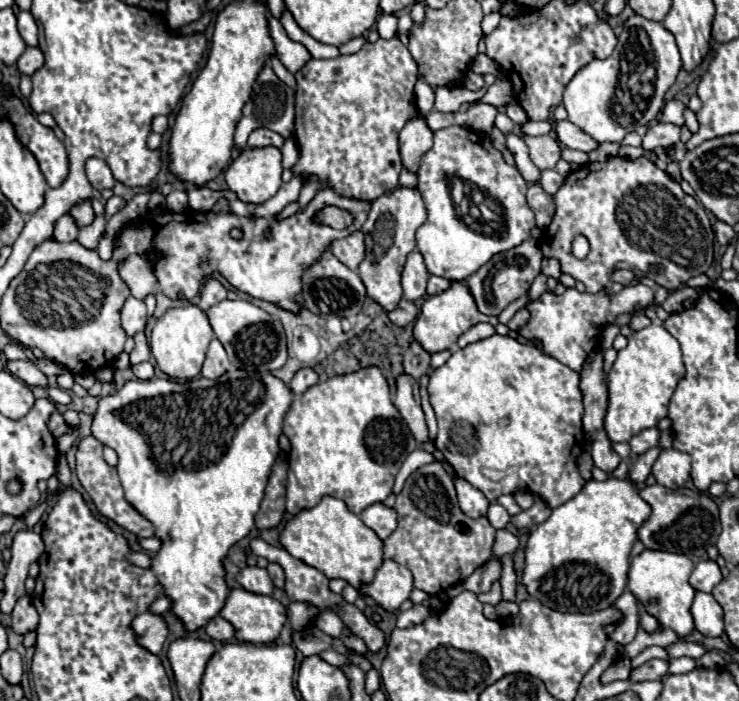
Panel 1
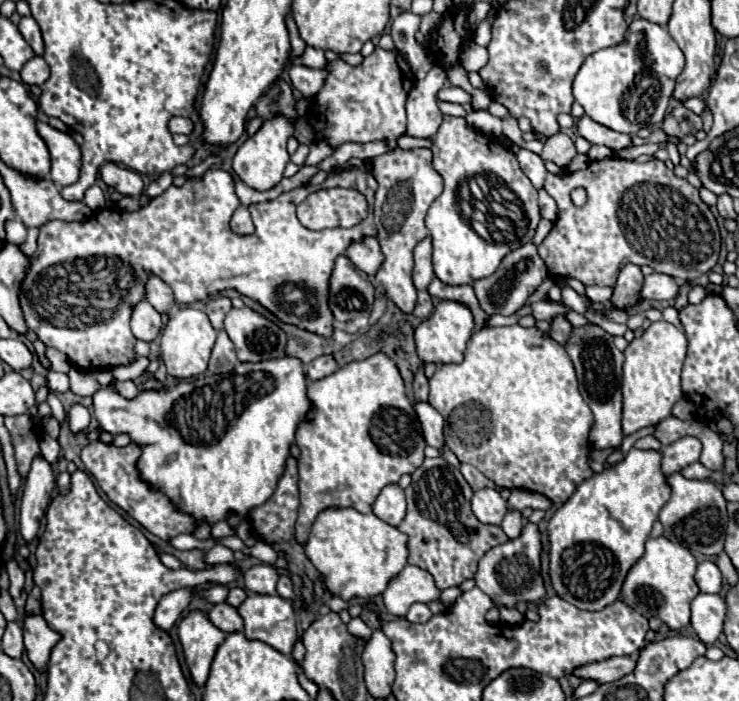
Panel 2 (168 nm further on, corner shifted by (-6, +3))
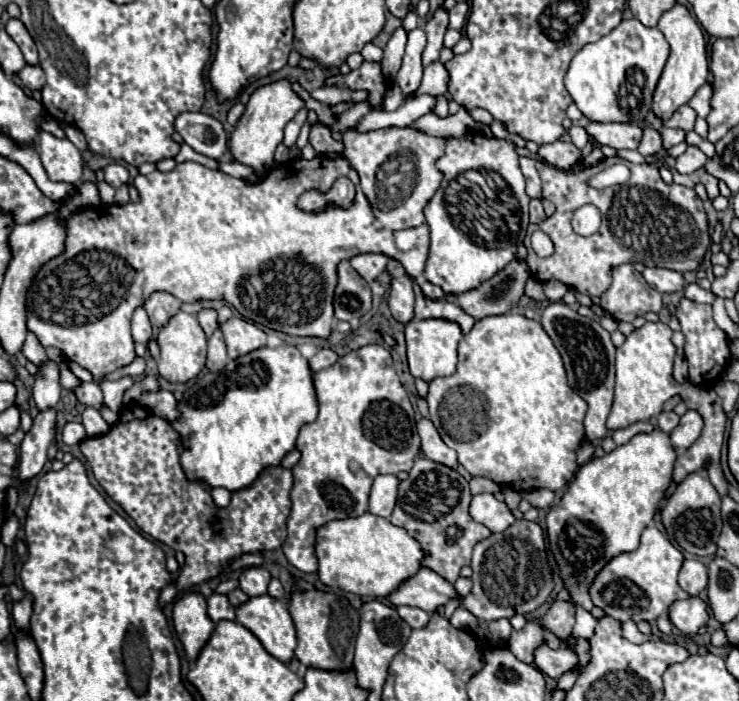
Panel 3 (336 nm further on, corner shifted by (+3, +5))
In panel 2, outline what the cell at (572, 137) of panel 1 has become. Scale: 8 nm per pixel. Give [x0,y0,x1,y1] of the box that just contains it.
[578,115,632,151]

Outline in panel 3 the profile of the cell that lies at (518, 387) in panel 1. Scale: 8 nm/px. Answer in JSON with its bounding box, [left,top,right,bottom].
[427,313,587,491]

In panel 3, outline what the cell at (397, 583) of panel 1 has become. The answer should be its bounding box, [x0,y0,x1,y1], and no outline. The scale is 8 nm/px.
[387,567,457,613]

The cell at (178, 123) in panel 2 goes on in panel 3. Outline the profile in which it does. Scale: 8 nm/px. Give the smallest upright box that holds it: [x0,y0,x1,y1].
[175,113,227,159]

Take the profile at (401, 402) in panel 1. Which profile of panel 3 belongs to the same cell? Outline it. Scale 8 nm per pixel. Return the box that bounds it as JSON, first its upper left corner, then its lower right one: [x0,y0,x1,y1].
[417,417,457,469]

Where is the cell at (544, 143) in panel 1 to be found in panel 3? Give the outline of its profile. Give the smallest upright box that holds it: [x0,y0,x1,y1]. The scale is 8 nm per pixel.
[537,139,581,169]

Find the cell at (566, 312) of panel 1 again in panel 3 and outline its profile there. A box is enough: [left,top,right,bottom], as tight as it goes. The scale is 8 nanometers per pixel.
[643,267,685,293]

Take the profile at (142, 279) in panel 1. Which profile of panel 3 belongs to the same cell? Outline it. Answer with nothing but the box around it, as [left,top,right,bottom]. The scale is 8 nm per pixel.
[145,291,181,327]

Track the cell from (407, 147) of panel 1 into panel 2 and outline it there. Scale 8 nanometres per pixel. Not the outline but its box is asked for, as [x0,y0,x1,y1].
[406,71,446,137]

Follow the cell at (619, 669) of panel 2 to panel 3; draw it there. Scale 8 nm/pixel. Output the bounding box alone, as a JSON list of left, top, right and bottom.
[535,643,583,679]

